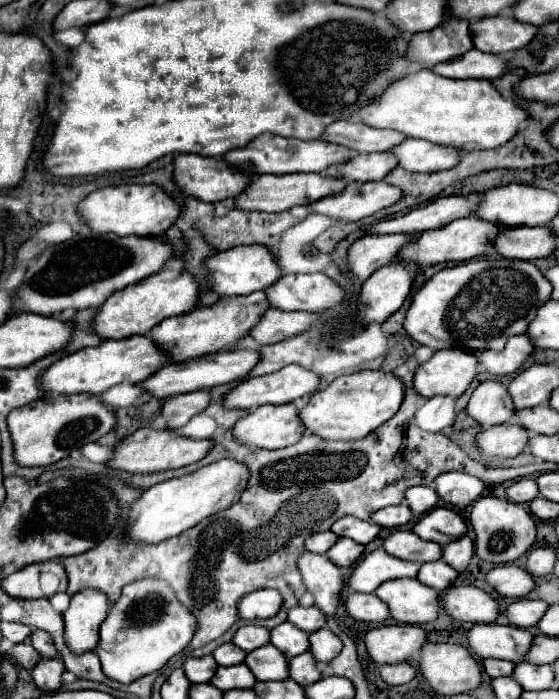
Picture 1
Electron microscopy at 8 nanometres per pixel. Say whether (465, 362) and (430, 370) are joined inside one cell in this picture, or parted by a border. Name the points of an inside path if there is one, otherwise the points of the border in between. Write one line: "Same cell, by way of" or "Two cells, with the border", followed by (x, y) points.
Same cell, by way of (448, 372)

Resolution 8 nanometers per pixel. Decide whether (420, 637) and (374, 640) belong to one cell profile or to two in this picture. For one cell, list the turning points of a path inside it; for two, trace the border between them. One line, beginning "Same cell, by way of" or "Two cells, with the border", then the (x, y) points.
Same cell, by way of (375, 641)

